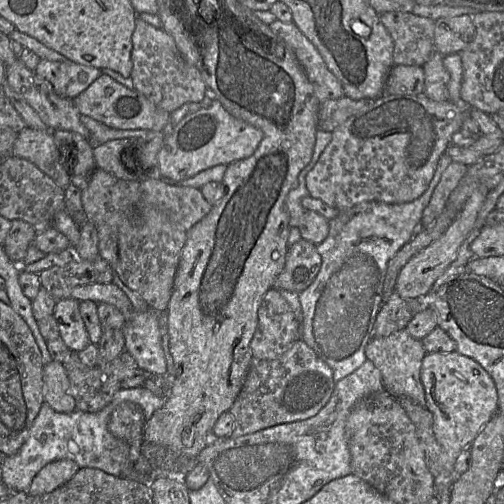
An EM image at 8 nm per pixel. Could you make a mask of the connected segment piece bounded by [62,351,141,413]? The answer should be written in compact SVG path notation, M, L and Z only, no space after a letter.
M70 351L62 362L70 382L70 392L75 399L76 408L83 412L96 413L104 409L116 392L122 389L121 383L135 375L140 375L135 358L127 351L103 365L89 367L81 362L76 351Z

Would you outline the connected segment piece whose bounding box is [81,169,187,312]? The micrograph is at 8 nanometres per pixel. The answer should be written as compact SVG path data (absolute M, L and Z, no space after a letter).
M101 169L93 173L81 195L86 221L94 224L97 230L99 256L111 266L121 282L138 293L151 309L165 312L187 232L171 223L159 210L151 210L144 225L132 224L129 209L140 197L140 181L123 180Z

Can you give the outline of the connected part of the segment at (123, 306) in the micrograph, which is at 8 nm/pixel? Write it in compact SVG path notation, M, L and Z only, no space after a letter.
M112 283L86 284L74 287L70 297L79 301L108 303L118 308L126 321L132 316L134 309L126 294Z

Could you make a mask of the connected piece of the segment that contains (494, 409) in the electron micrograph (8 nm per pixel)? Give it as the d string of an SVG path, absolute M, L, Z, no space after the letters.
M458 352L427 353L422 361L421 382L425 390L425 407L433 415L434 436L442 449L442 464L447 470L453 470L459 454L469 449L483 427L498 413L498 394L495 383L480 364Z

